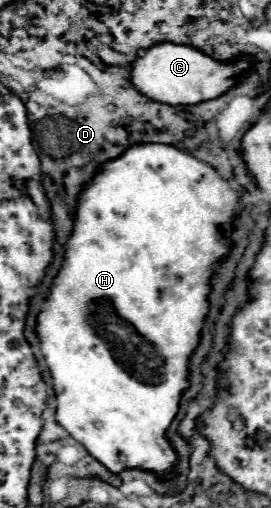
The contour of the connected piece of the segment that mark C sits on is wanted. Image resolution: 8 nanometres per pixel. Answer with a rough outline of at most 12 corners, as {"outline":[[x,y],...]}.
{"outline":[[160,42],[136,56],[130,82],[154,102],[218,98],[250,58],[216,62]]}

